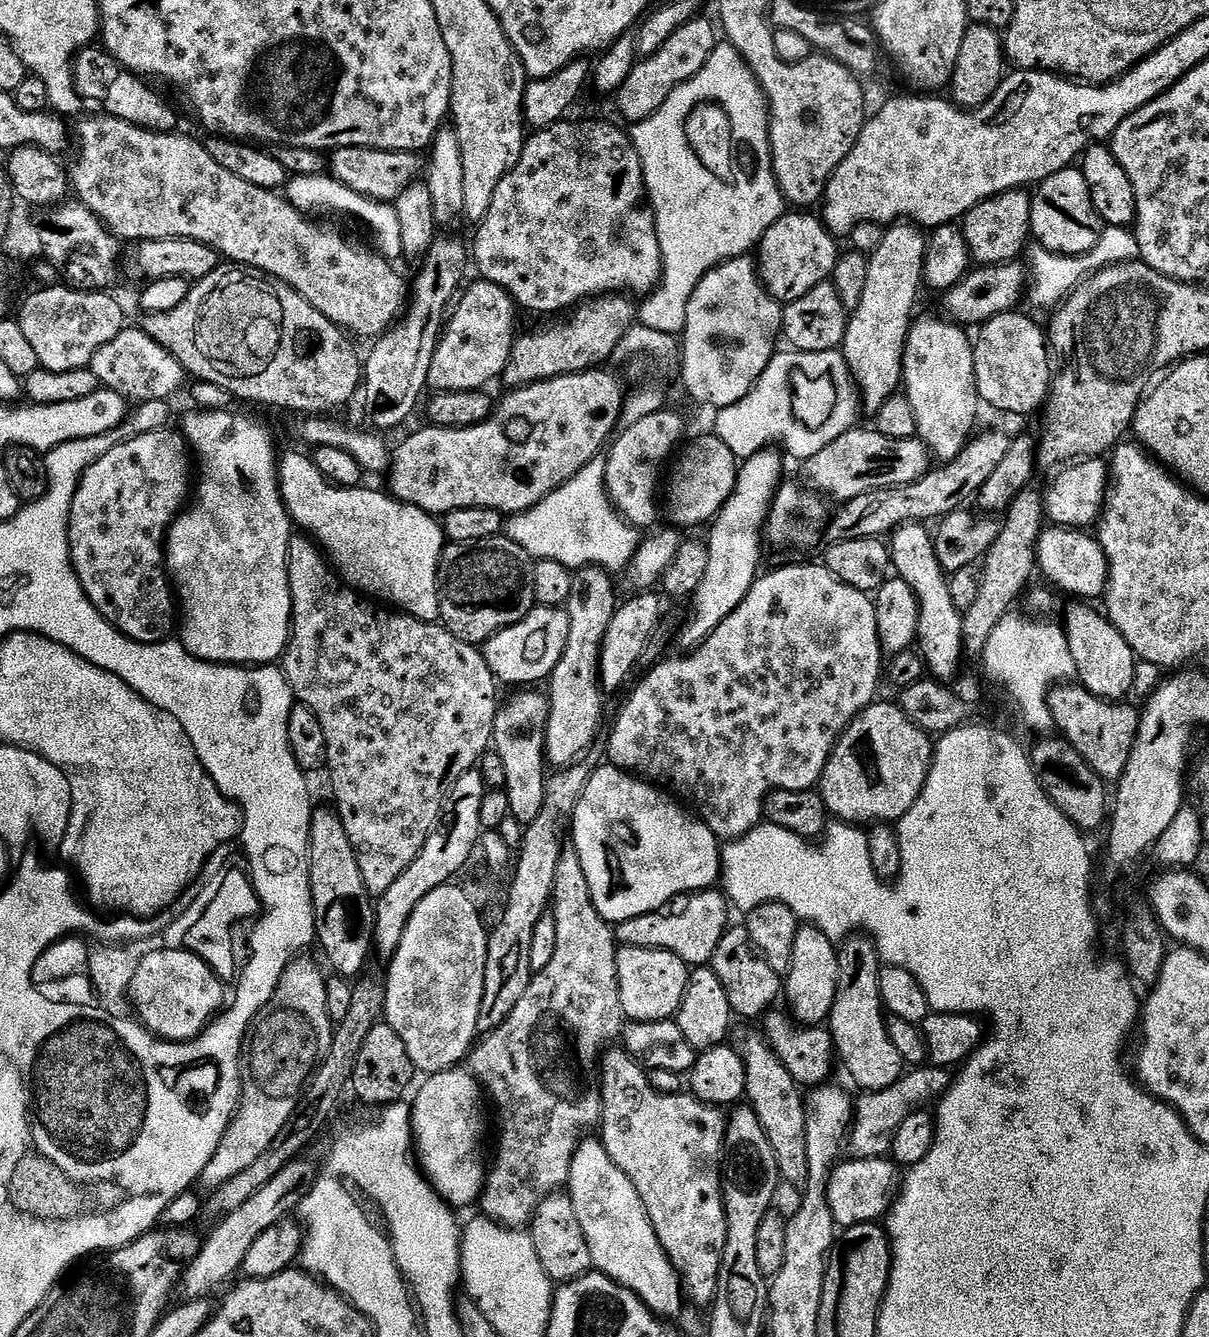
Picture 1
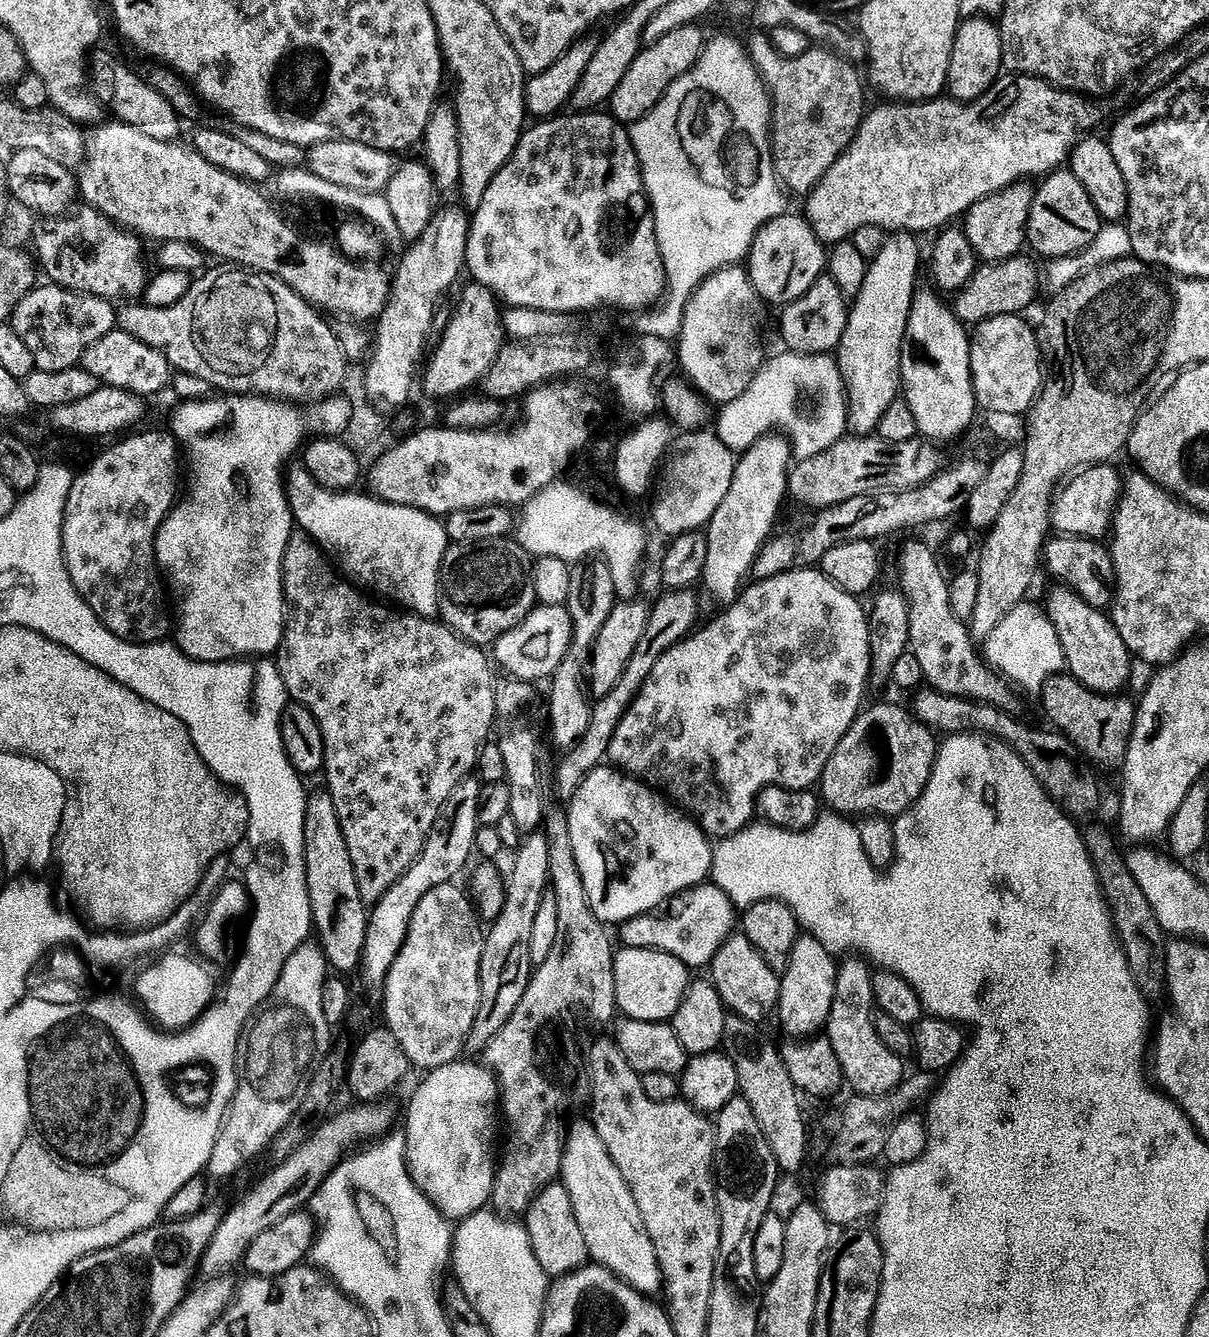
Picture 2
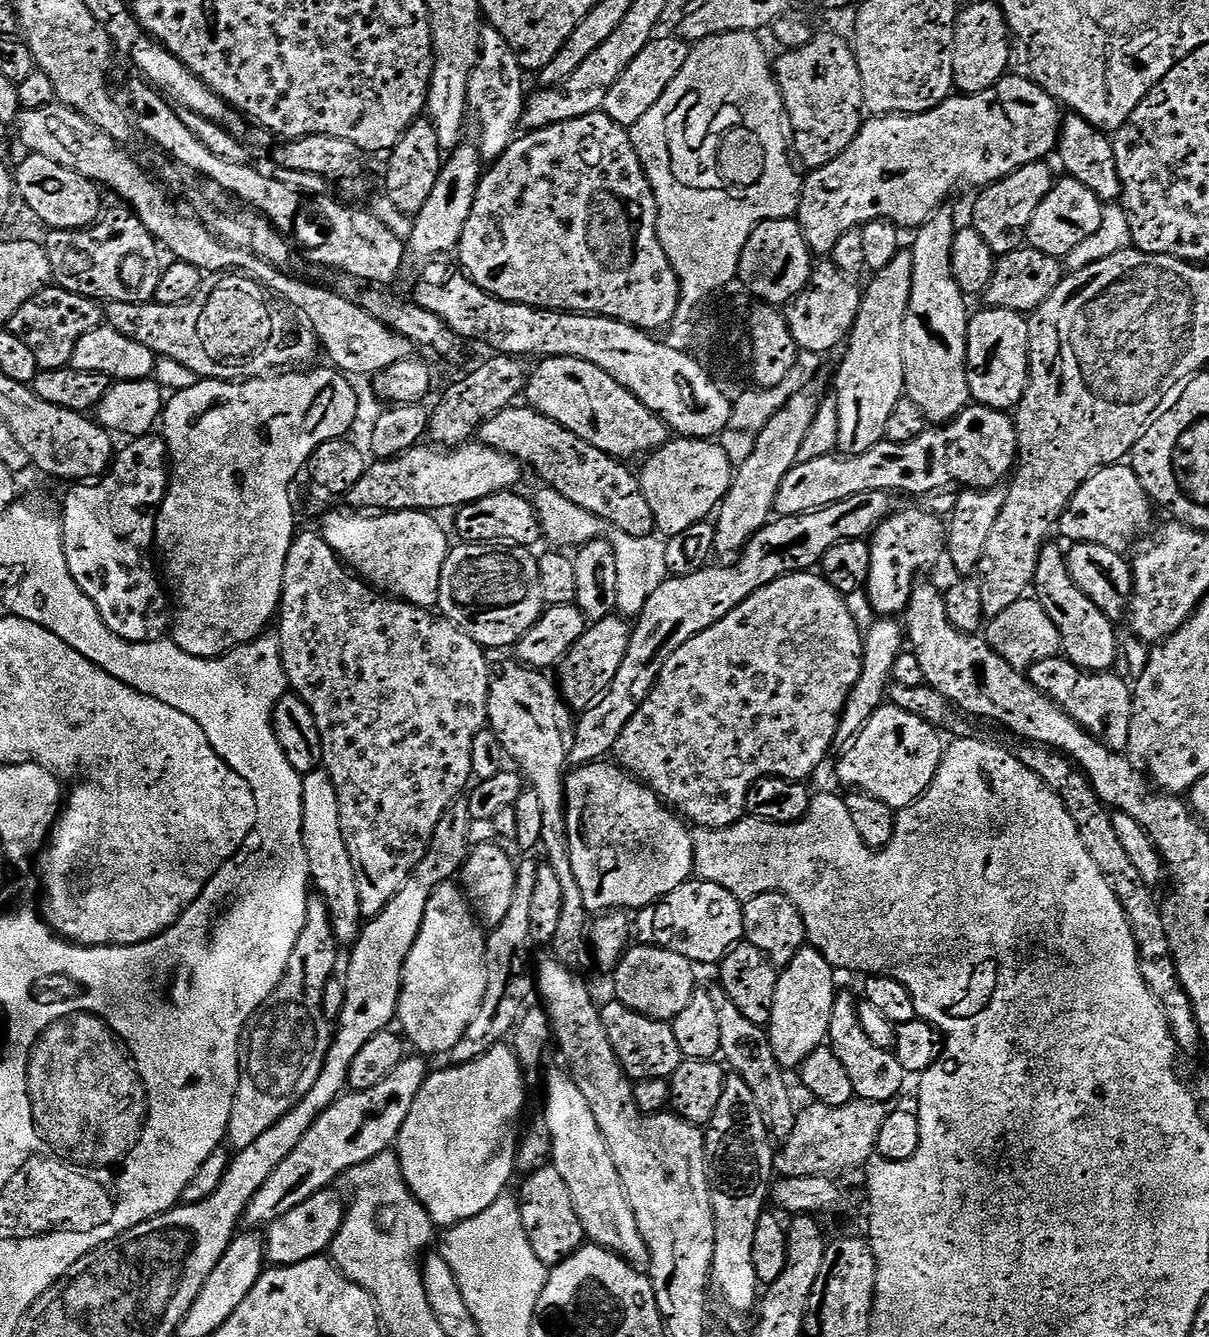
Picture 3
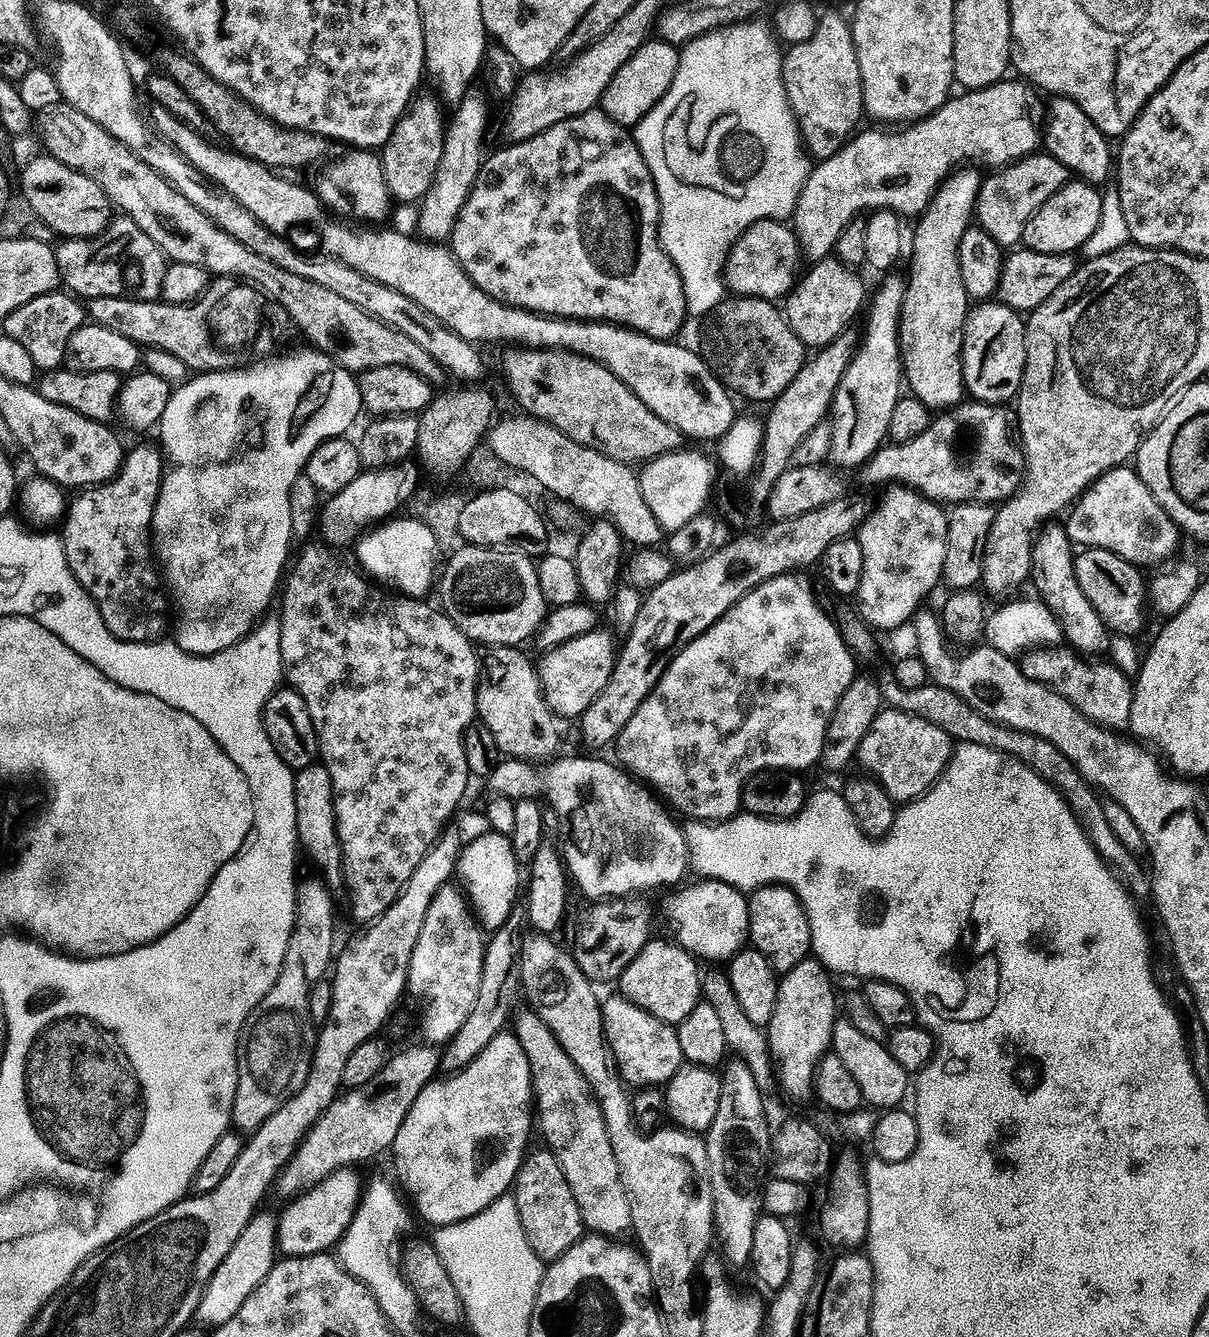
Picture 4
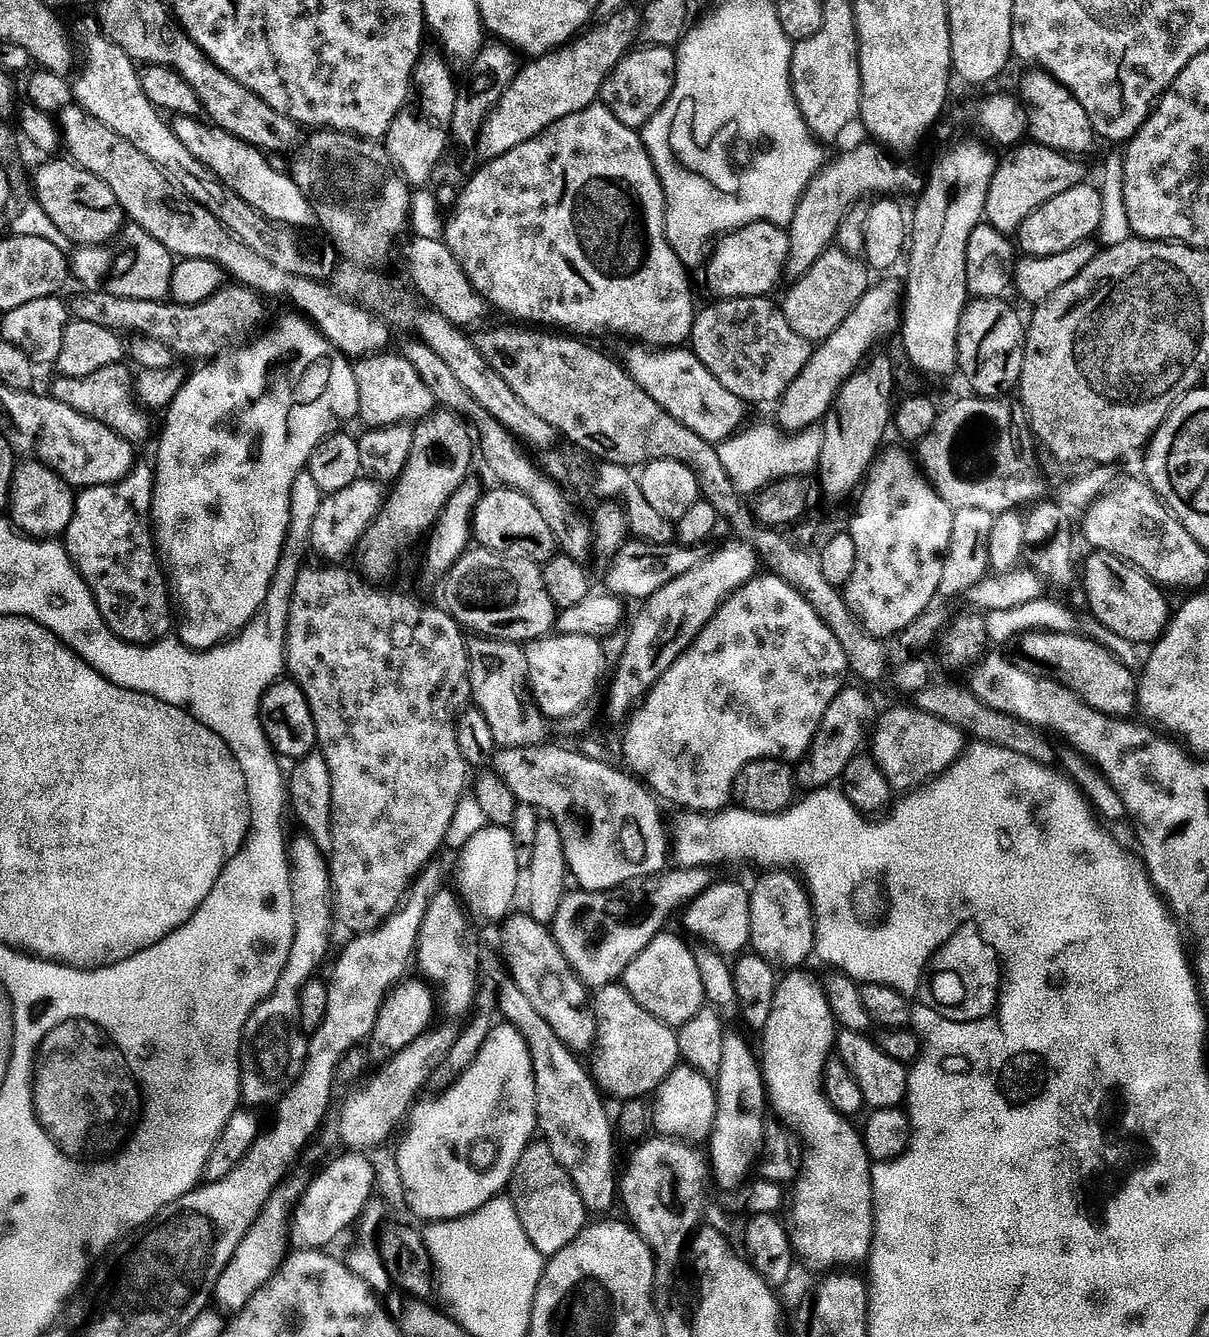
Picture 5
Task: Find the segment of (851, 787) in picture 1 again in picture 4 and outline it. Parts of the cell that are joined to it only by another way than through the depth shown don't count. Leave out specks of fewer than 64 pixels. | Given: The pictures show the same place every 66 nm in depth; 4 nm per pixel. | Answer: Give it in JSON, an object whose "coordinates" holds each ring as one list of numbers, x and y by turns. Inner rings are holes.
{"coordinates":[[881,711,880,719,866,734,858,753,859,763,864,763,869,773,879,779,883,788,897,802,911,802,924,795,948,767,952,759,954,740,939,726,922,717]]}

